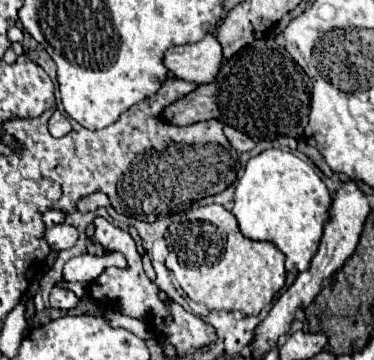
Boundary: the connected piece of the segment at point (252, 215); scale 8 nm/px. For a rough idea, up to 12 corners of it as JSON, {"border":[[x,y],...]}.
{"border":[[282,149],[252,157],[232,215],[306,271],[330,193]]}

